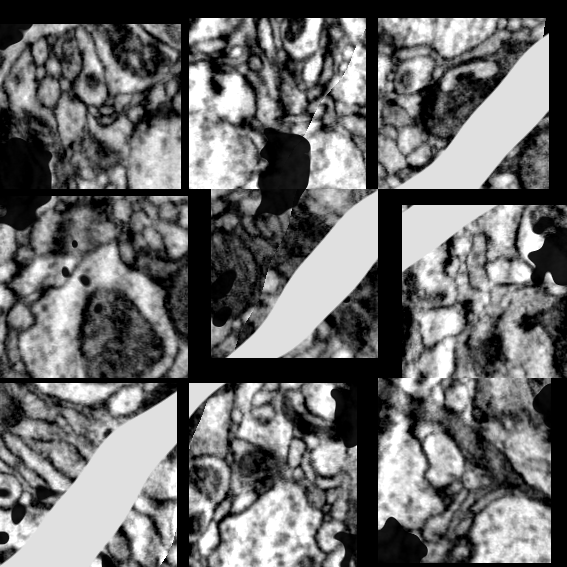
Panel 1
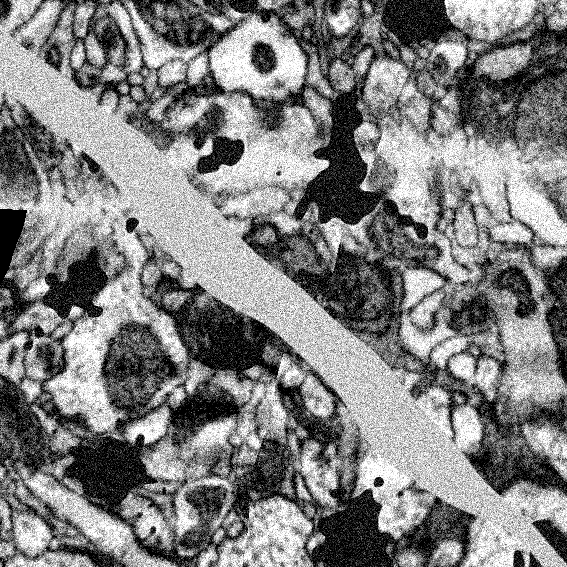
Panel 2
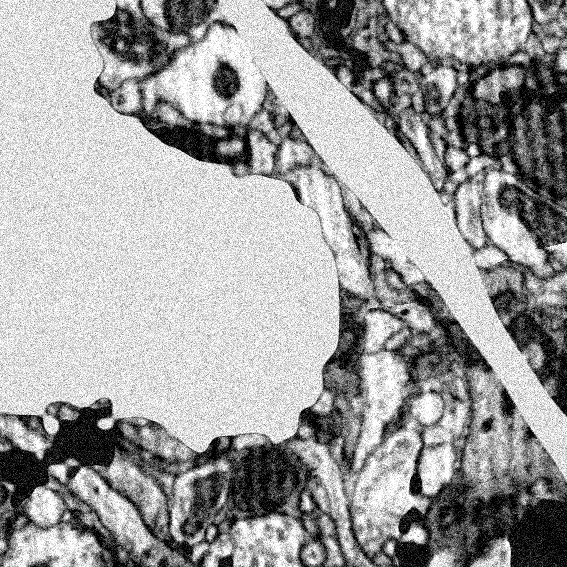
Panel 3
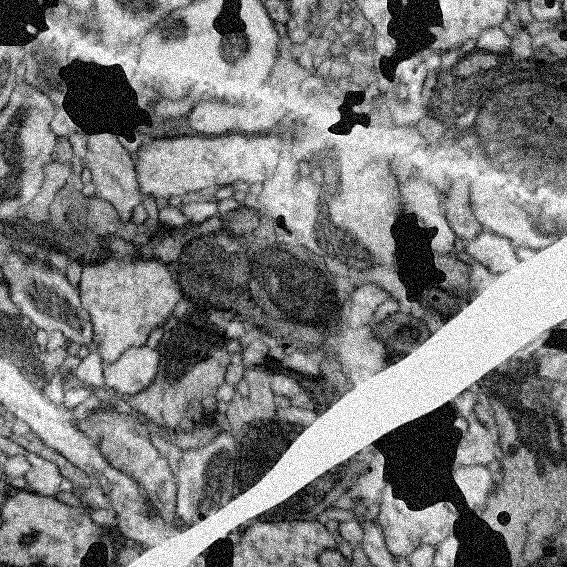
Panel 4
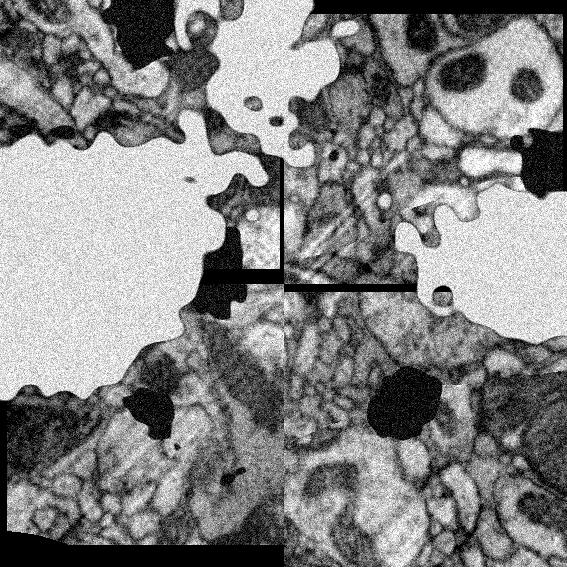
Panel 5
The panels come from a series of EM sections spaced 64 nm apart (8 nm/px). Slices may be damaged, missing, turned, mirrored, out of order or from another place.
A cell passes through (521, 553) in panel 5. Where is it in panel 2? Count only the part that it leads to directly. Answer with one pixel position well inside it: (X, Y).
(514, 233)

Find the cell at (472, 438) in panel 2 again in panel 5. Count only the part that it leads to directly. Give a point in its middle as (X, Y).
(189, 431)

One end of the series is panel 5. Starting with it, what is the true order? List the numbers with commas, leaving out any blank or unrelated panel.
5, 4, 3, 2, 1

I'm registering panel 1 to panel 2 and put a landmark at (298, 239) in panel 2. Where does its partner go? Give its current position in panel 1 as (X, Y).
(263, 222)

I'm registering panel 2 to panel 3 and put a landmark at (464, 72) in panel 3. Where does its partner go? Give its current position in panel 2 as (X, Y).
(470, 49)

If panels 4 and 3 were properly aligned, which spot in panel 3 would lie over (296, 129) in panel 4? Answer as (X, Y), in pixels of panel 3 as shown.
(260, 168)

